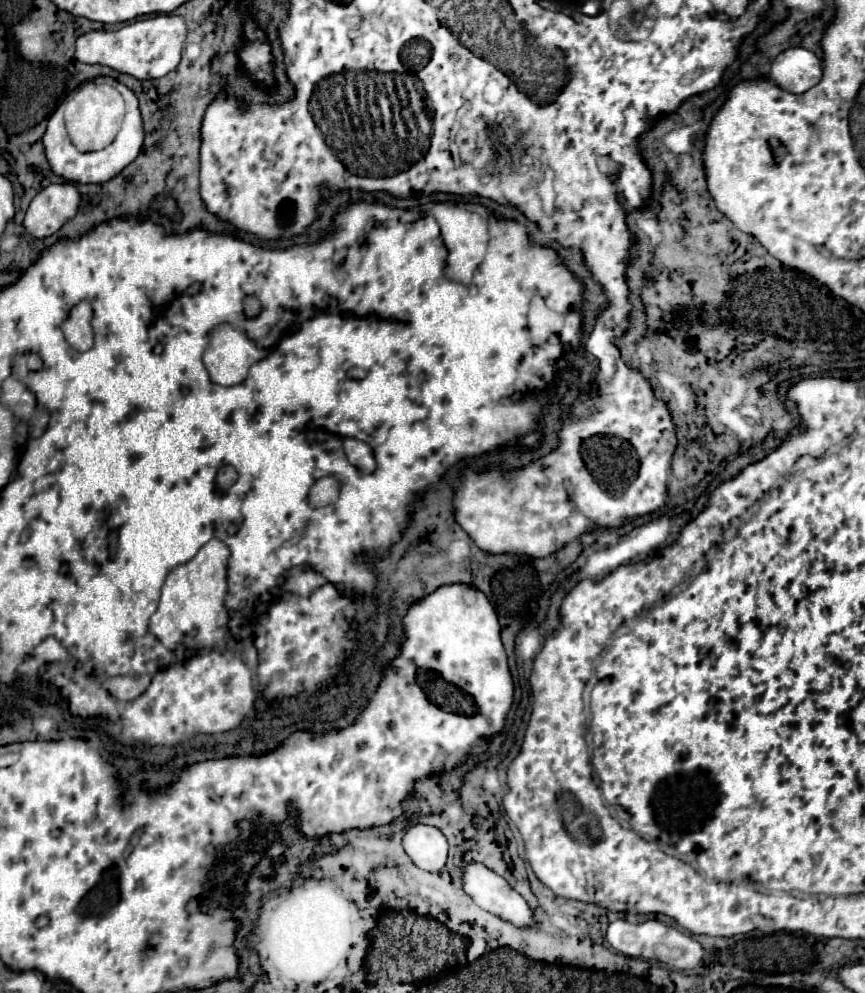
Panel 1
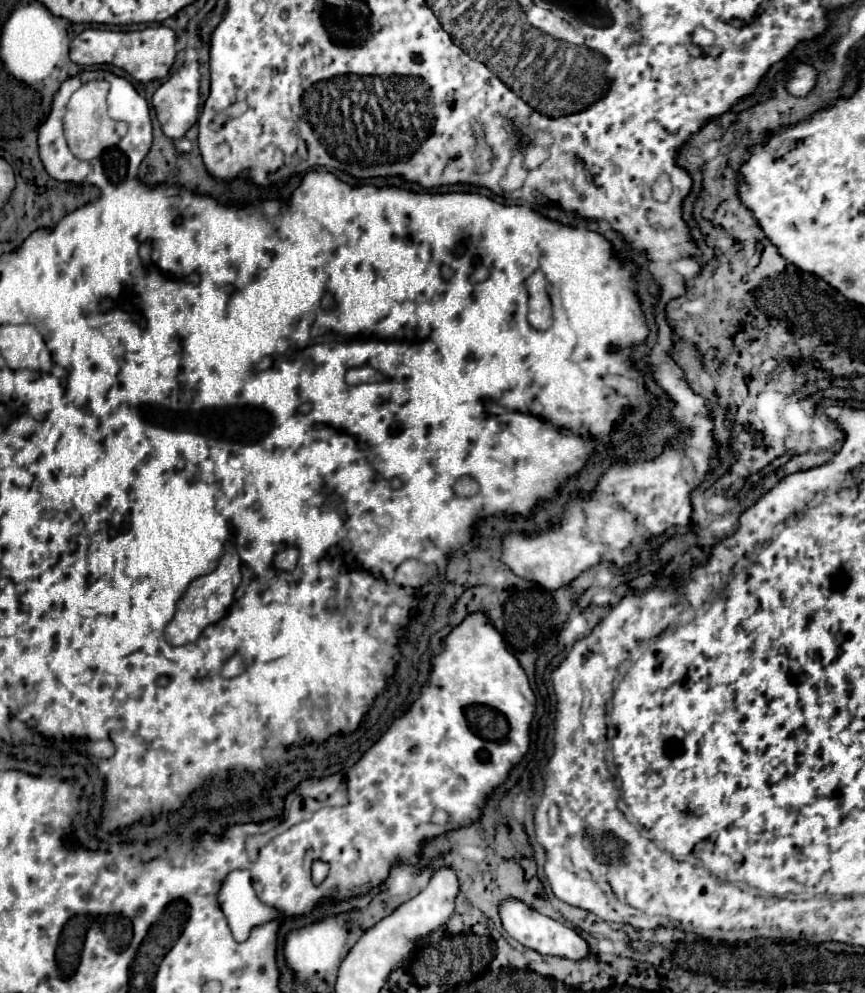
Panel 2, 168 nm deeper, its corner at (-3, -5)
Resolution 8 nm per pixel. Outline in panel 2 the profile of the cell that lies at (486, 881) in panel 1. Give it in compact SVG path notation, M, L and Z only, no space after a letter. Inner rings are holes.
M519 899L501 901L499 915L501 915L505 931L513 939L517 939L521 945L525 945L525 947L529 947L529 949L533 949L533 951L537 951L541 955L565 957L565 959L573 959L573 961L581 961L581 959L589 957L589 945L587 945L587 941L575 929L571 929L571 927L567 927L567 925L551 919L551 917L545 917L545 915L537 913L535 909L527 907Z

